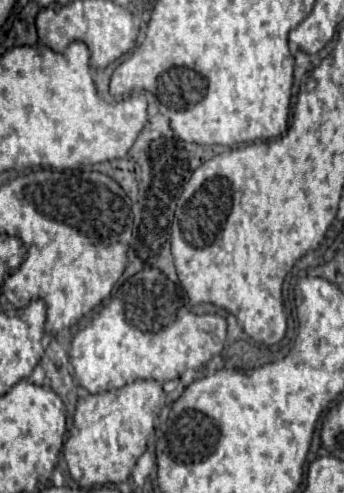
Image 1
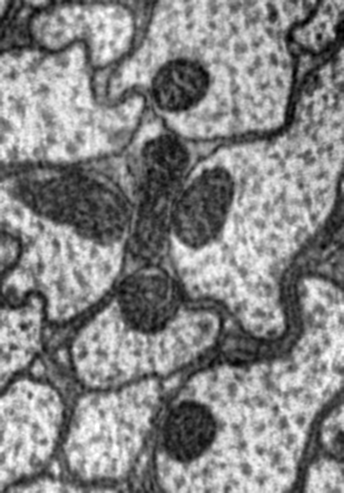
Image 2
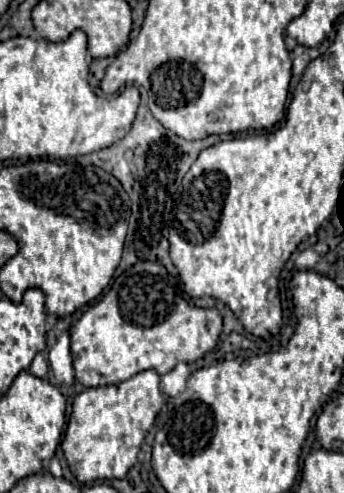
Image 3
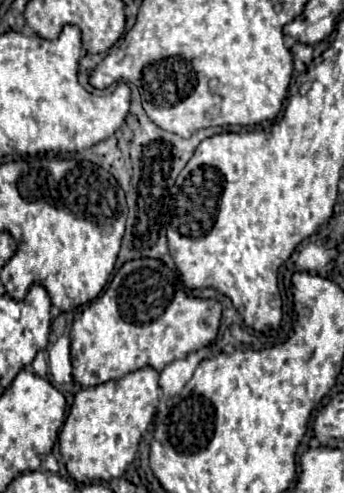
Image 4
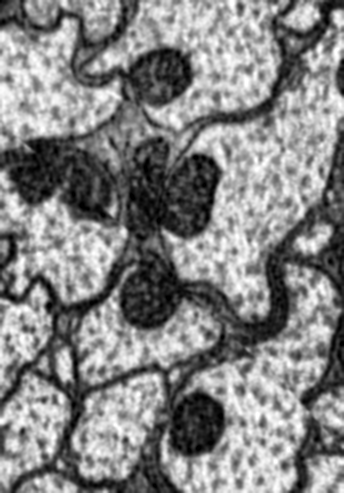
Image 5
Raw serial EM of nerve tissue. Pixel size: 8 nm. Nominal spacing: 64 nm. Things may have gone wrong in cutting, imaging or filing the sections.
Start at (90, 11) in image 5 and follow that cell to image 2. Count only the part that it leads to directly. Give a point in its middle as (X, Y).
(108, 27)

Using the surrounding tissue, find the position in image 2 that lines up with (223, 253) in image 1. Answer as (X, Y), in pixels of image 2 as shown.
(222, 251)

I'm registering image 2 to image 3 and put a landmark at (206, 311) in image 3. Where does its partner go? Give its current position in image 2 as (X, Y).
(203, 309)

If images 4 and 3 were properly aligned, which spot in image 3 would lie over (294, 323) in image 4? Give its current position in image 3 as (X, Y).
(292, 322)

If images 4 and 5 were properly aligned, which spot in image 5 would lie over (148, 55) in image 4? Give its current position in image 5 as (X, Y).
(147, 50)

